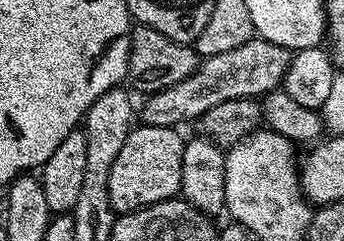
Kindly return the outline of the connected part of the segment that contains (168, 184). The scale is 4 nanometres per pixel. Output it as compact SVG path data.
M141 123L129 132L122 151L110 166L110 202L113 213L137 212L163 200L171 200L179 193L182 182L182 150L185 137L180 137L175 127Z

